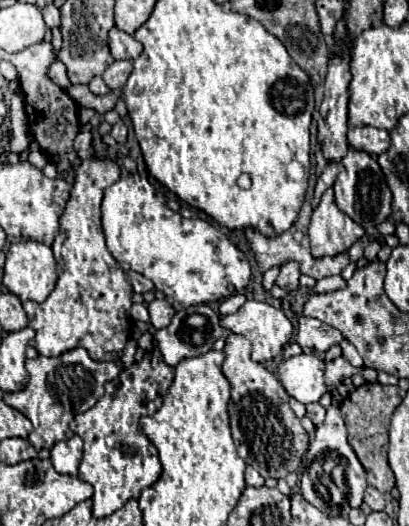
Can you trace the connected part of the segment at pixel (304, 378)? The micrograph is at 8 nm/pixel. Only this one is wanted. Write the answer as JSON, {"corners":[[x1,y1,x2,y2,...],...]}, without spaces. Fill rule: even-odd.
{"corners":[[304,350,302,354,292,356,278,366,278,380,298,402,318,402,326,392,324,360,310,350]]}

